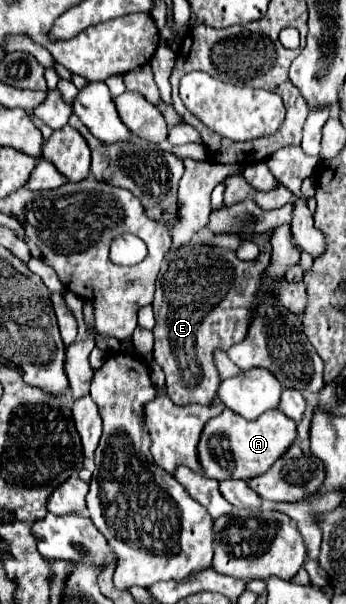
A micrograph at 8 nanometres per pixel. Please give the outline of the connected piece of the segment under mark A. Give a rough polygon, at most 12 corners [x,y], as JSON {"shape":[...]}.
{"shape":[[225,409],[205,425],[205,477],[263,475],[297,437],[279,409]]}

